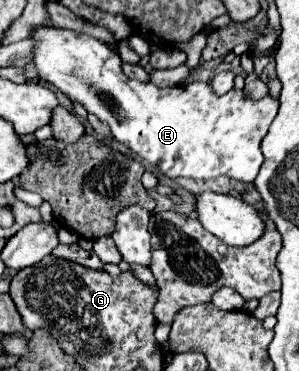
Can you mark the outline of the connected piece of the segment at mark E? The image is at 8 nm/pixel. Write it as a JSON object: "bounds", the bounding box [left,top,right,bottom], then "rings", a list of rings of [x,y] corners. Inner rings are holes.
{"bounds":[31,26,279,182],"rings":[[[37,26],[31,30],[33,40],[33,64],[41,82],[55,86],[63,96],[71,102],[81,104],[89,114],[95,114],[103,124],[111,128],[111,136],[125,144],[131,152],[139,154],[143,162],[153,164],[161,174],[167,178],[217,178],[229,176],[233,180],[253,182],[257,172],[263,164],[263,154],[259,150],[261,140],[265,138],[273,118],[277,116],[279,102],[273,100],[269,94],[253,102],[243,96],[241,90],[231,90],[225,96],[215,96],[209,84],[205,82],[191,82],[173,88],[157,88],[155,84],[143,84],[139,80],[131,80],[121,72],[121,58],[115,46],[105,44],[89,34],[63,30],[55,26]]]}

